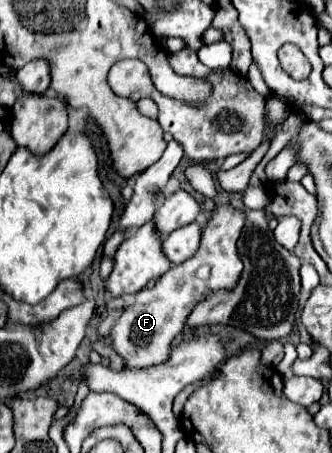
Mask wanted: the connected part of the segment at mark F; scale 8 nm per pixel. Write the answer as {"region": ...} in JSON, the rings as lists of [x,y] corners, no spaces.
{"region":[[[217,205],[201,231],[197,253],[185,263],[171,267],[153,289],[135,293],[135,303],[129,305],[115,327],[111,341],[115,351],[127,361],[127,367],[149,367],[167,359],[171,341],[181,333],[191,309],[215,291],[233,291],[243,271],[243,261],[237,251],[237,239],[245,225],[245,213],[233,205]]]}

